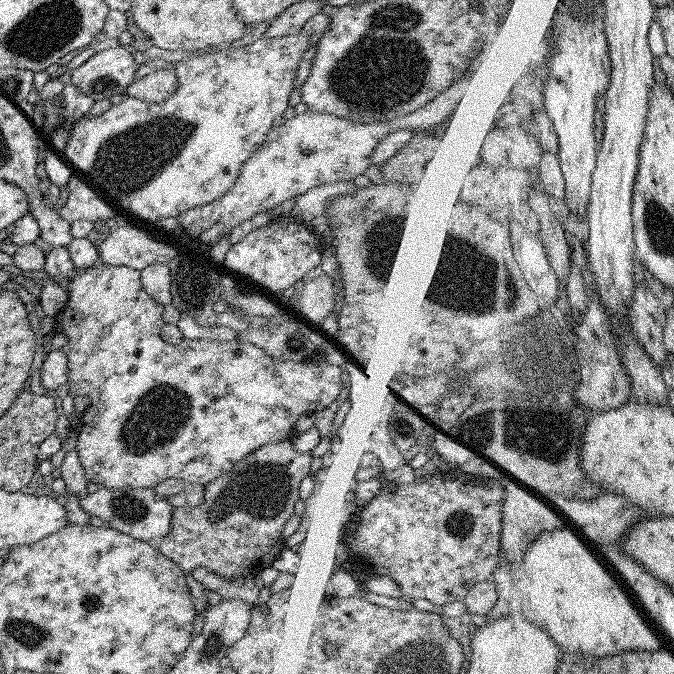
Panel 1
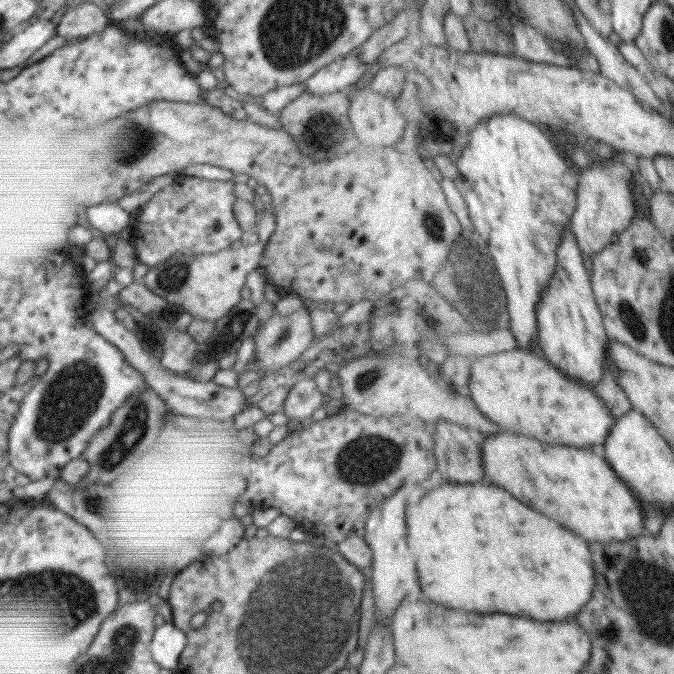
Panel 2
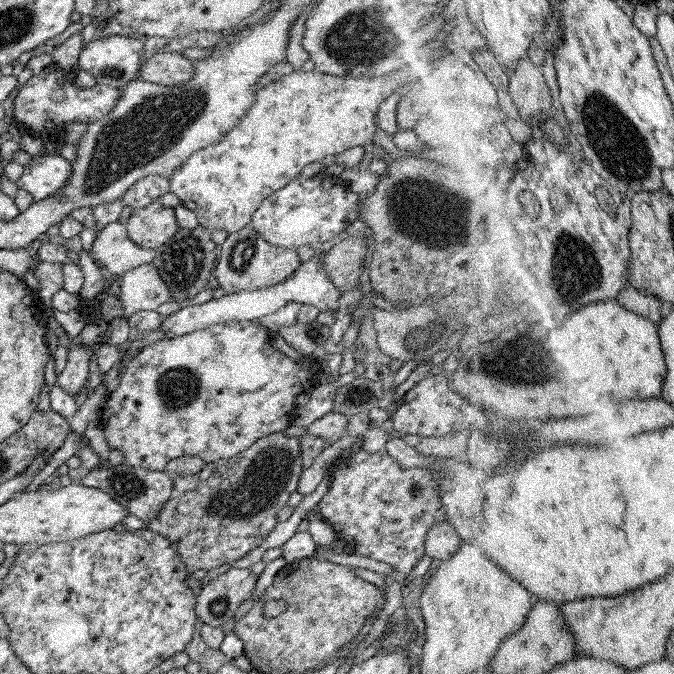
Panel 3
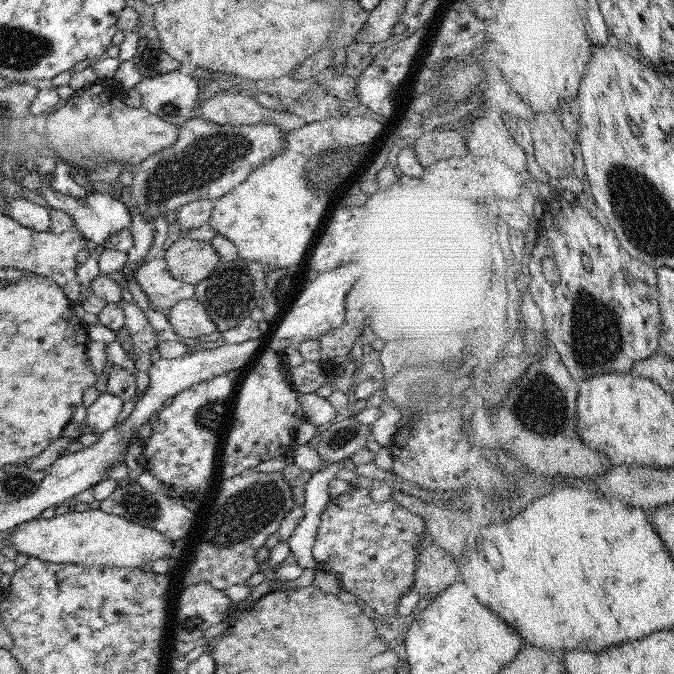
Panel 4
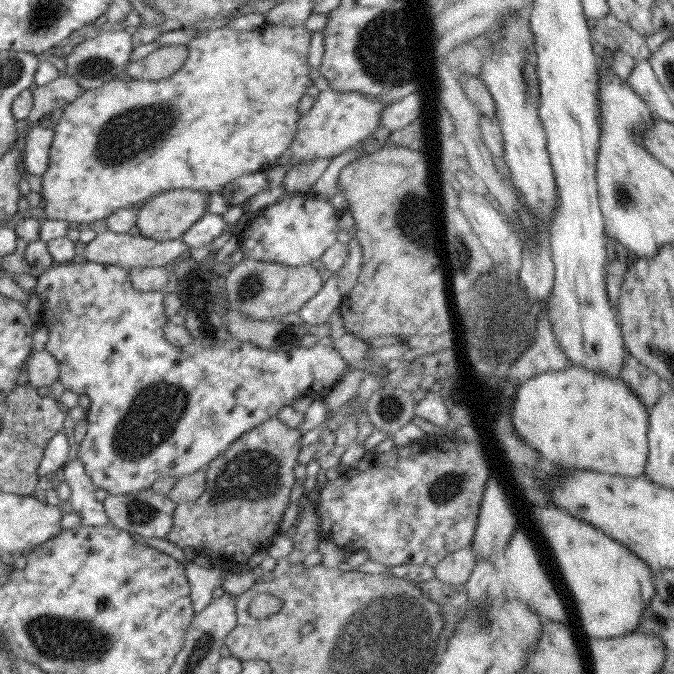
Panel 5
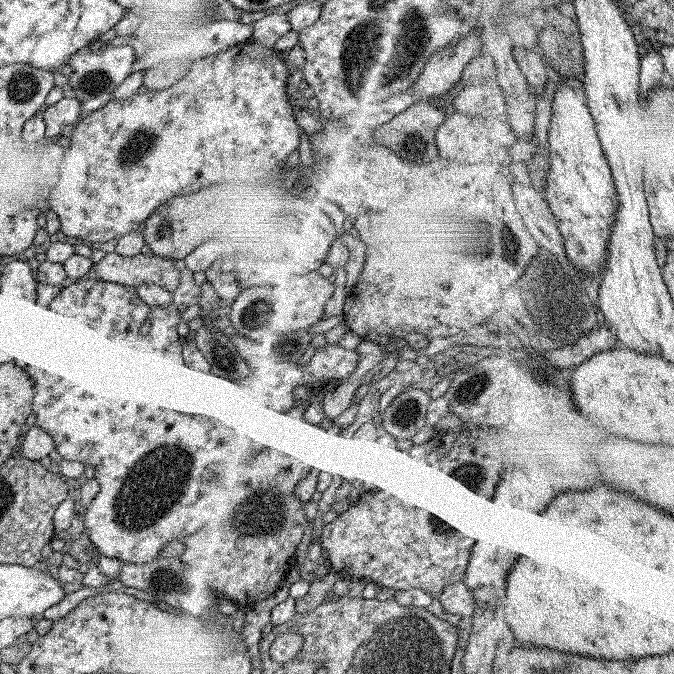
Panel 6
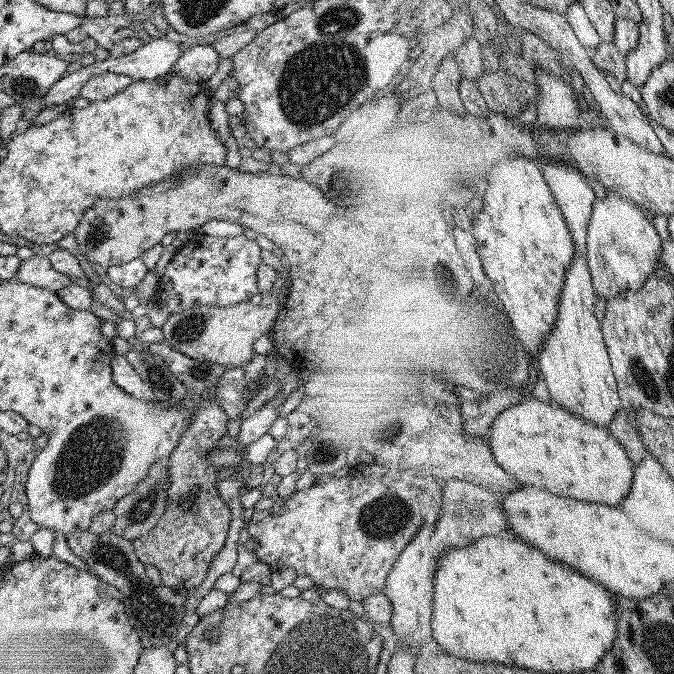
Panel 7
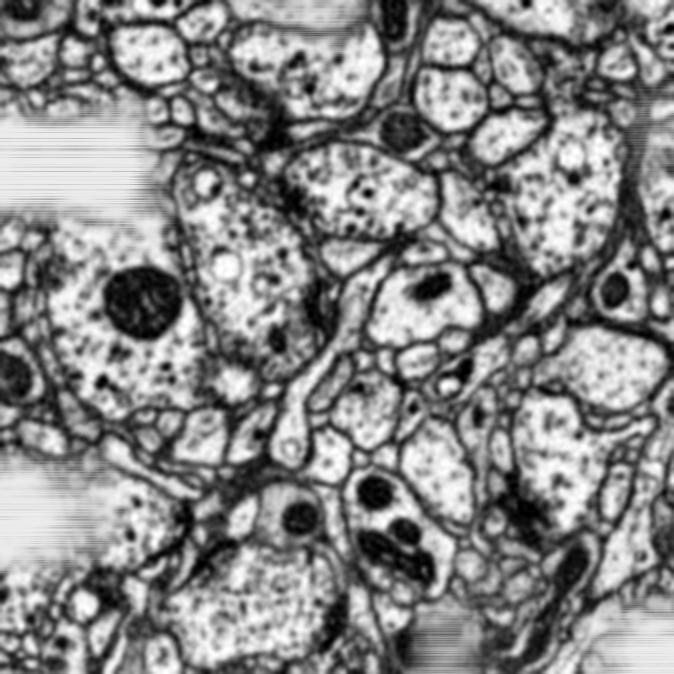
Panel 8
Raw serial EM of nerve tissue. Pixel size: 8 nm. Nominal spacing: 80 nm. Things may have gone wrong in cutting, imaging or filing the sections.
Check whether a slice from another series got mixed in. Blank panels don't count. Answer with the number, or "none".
8

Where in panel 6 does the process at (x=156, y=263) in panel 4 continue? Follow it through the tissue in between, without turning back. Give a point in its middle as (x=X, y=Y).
(x=112, y=268)

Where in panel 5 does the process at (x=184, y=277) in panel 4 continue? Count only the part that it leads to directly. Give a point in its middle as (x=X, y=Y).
(x=165, y=217)

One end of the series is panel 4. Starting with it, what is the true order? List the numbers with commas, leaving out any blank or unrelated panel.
4, 3, 1, 5, 6, 7, 2

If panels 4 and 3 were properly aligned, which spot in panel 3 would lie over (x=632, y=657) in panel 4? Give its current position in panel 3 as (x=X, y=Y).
(x=641, y=590)

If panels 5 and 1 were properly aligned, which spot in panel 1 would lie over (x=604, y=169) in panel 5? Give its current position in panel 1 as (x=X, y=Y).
(x=650, y=211)

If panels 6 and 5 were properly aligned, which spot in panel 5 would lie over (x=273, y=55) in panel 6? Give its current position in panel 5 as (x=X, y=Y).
(x=276, y=49)

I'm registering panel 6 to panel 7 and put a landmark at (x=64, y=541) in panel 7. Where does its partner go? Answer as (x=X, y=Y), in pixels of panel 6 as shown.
(x=127, y=579)

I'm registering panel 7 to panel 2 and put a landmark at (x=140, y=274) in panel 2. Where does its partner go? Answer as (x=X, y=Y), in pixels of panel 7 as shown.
(x=157, y=334)

